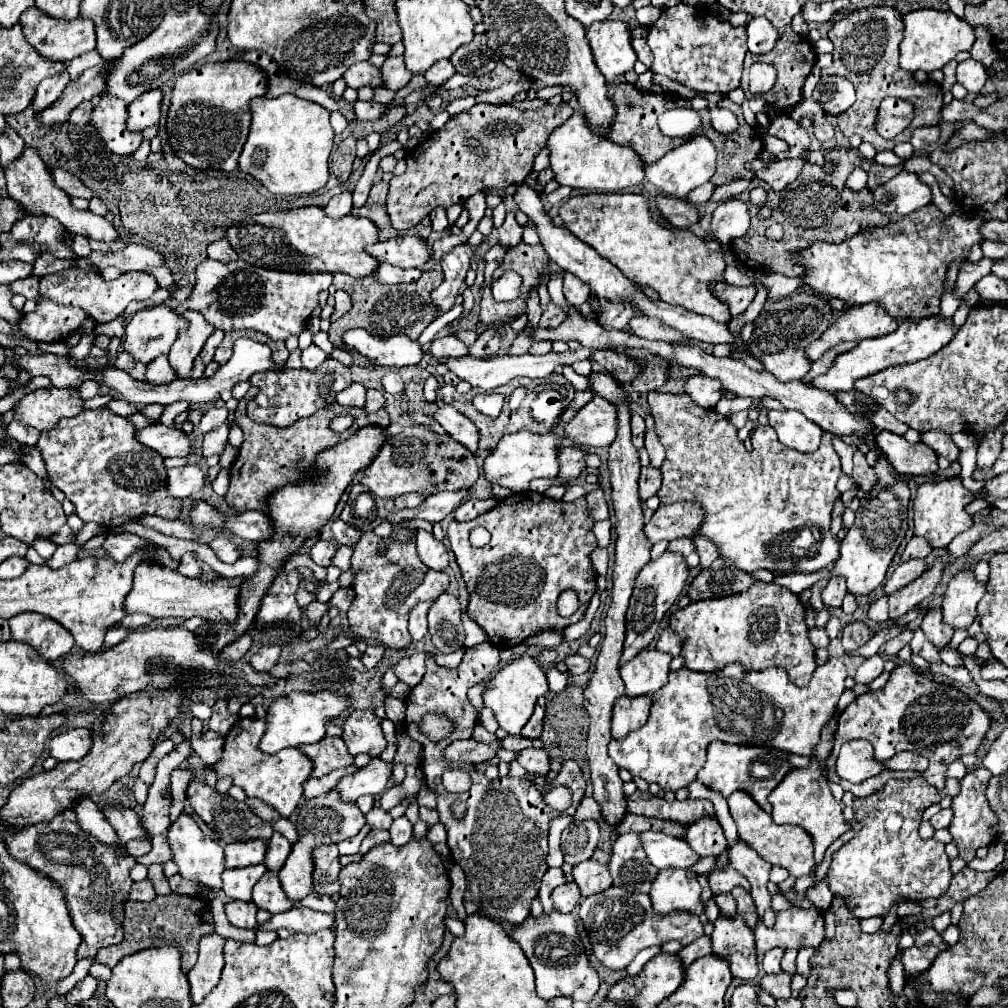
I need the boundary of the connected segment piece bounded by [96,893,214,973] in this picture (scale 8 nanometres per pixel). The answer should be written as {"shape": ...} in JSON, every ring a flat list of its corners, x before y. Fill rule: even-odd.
{"shape":[[158,895,150,903,138,903,128,901,124,905,124,927,126,935,124,941,118,945,102,947,96,955,100,963,106,963,108,967,114,967,122,957,138,953,148,947,162,947,172,945,182,953,182,969,188,973,196,959,198,959,198,943,204,935,214,933,214,921,212,921,212,909,210,903,204,897,186,897,186,895]]}

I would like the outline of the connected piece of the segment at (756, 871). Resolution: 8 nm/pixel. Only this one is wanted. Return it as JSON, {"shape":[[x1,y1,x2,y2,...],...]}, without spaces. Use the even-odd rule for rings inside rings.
{"shape":[[738,841,726,853,730,857,730,865,750,881,752,899,758,911,758,919,762,921,762,915,770,909,770,901,772,901,772,895,766,889,772,865,766,863,762,857,758,857,756,851,750,851,750,847,746,847,746,843,742,841]]}

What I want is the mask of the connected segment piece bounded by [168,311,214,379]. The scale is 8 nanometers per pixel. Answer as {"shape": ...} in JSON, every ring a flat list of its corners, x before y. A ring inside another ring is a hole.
{"shape":[[188,311,188,313,184,313,184,317,190,321,190,329,186,333,178,335,178,339,168,355,170,367,174,369,178,379,190,377,196,355,200,353,202,345,206,343,206,339,214,331,210,327,210,323,206,323,206,319,202,319,200,311]]}

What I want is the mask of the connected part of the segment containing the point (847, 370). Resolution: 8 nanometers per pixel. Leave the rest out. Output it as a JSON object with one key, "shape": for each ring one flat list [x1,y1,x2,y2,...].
{"shape":[[938,315,934,317,928,317,928,319,920,319,918,323,906,319,900,323,900,327,886,335,886,337,878,337,878,339,866,339,866,341,860,341,854,349,846,351,846,353,840,353,832,367,824,373,824,375,818,375,814,377,808,385,816,387,816,389,822,389,826,393,838,393,838,391,850,391,854,387,854,381,856,379,862,379,864,375,872,375,876,371,882,371,890,365,898,365,898,363,914,363,914,361,920,361,920,359,926,359,928,355,936,353,938,349,942,349,944,345,950,343,950,339,954,337,956,329,952,327,950,321,940,321]]}

